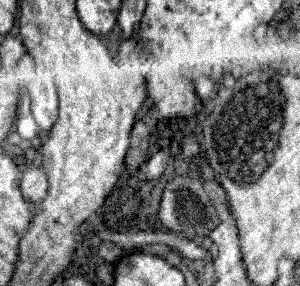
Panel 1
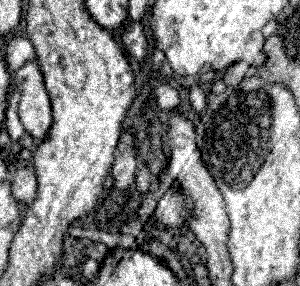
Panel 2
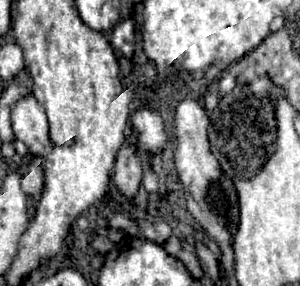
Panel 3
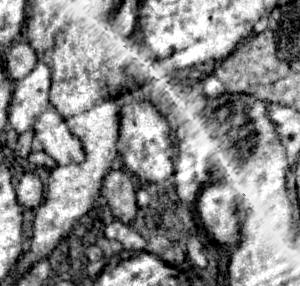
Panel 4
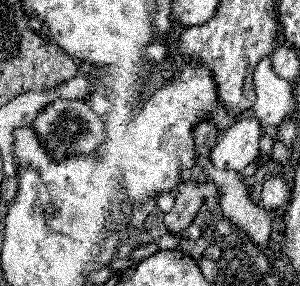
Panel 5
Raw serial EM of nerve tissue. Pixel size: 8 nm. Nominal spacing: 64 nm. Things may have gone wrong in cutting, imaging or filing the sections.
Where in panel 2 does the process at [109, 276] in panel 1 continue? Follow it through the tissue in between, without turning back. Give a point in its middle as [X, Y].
[91, 270]

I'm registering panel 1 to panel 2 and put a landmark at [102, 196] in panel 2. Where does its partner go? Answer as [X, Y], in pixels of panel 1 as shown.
[112, 195]

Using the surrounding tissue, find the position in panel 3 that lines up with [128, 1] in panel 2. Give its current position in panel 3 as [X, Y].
[119, 7]

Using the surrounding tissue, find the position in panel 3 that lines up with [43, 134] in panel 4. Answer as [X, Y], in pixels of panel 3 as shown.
[28, 133]

